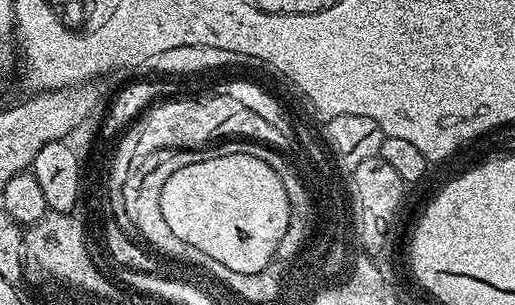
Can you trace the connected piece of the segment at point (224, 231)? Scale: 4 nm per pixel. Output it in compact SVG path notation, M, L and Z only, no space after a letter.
M240 153L185 165L185 169L177 169L177 173L165 181L160 201L165 225L169 225L176 240L189 241L202 252L209 253L214 260L221 261L222 270L231 275L257 274L265 270L276 258L275 250L279 242L288 238L290 203L285 193L285 184L281 177L277 177L277 173L273 173L273 169L269 169L269 165L265 165L265 161L257 157Z

